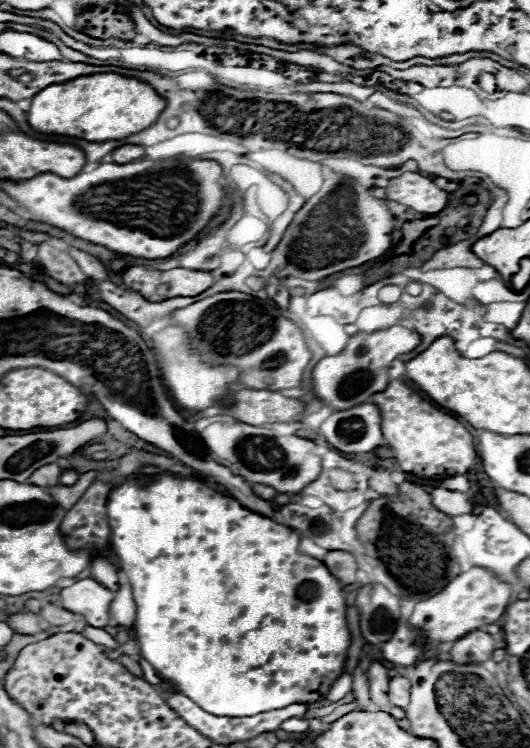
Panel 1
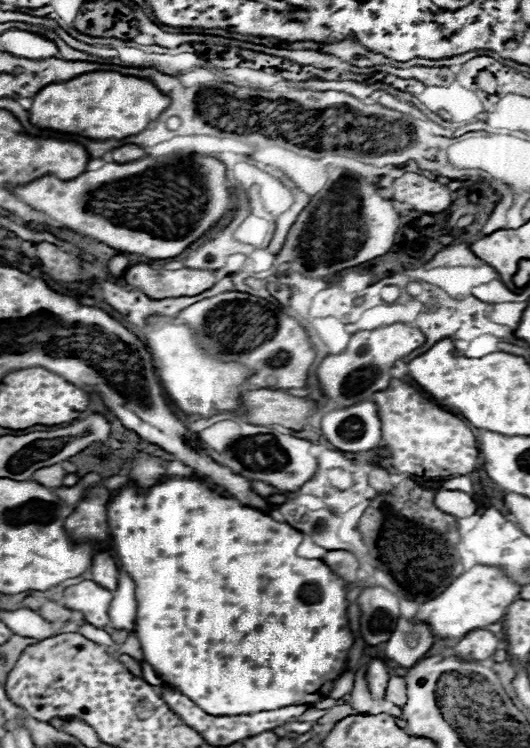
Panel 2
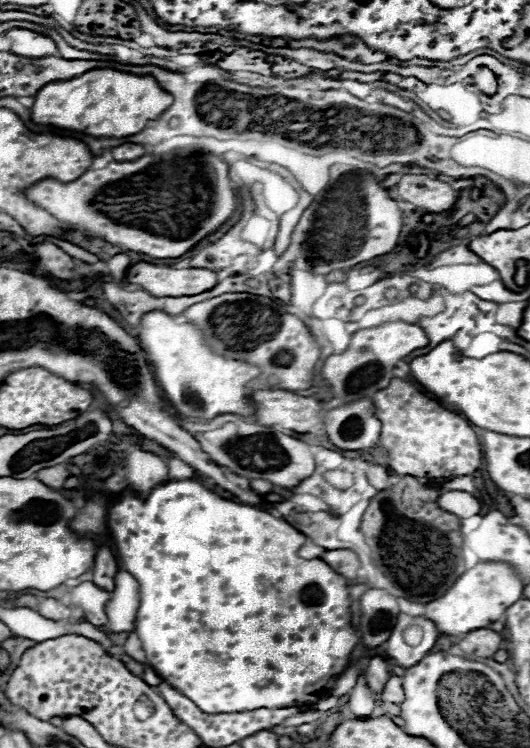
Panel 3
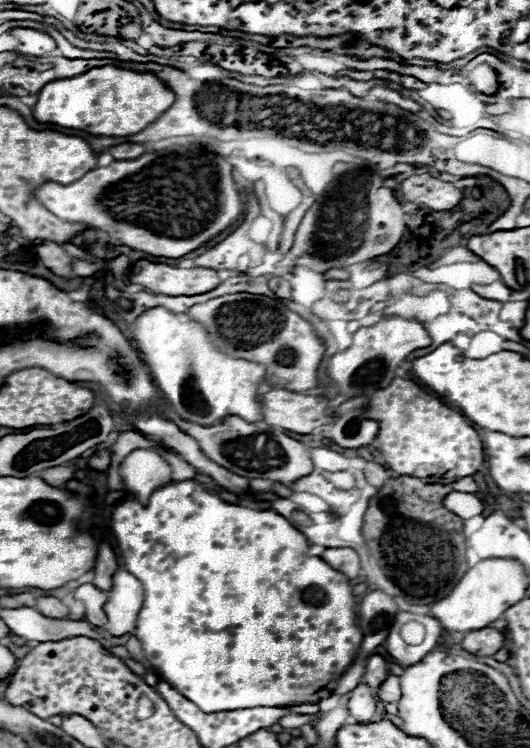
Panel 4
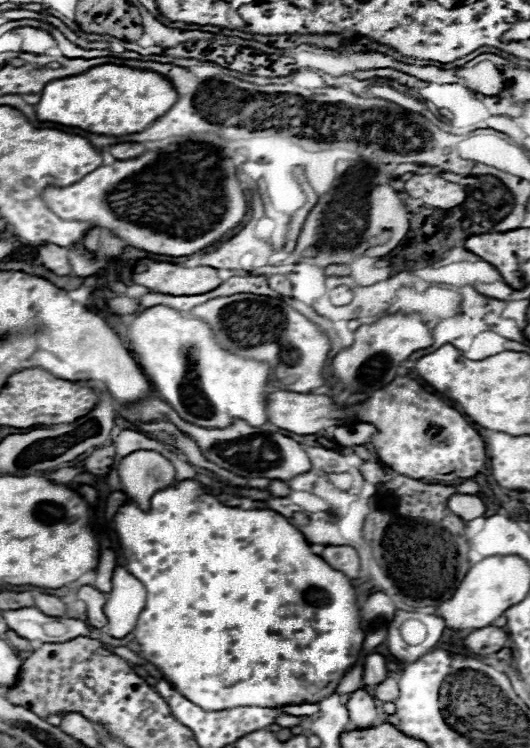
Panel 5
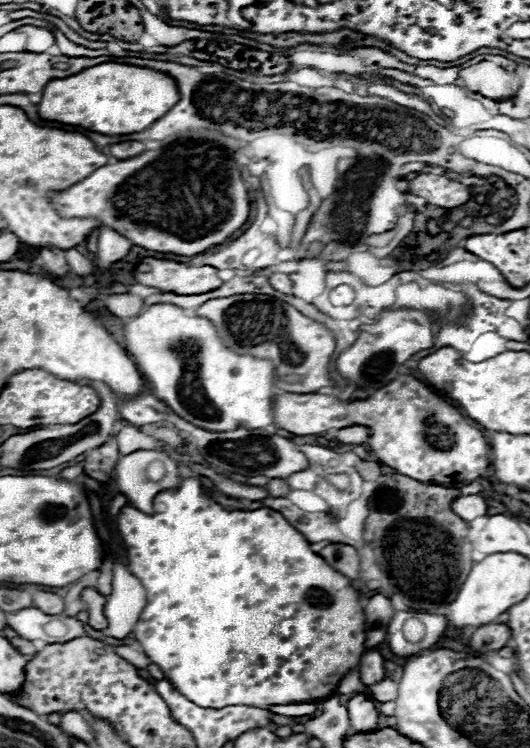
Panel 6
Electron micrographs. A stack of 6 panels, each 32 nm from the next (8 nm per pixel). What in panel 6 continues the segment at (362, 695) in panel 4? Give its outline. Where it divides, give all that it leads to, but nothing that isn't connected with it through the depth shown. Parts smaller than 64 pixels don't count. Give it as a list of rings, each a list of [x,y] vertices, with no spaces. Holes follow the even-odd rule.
[[[358,692],[348,700],[346,706],[350,712],[350,730],[352,732],[368,732],[368,730],[376,728],[378,710],[376,710],[370,694]]]

